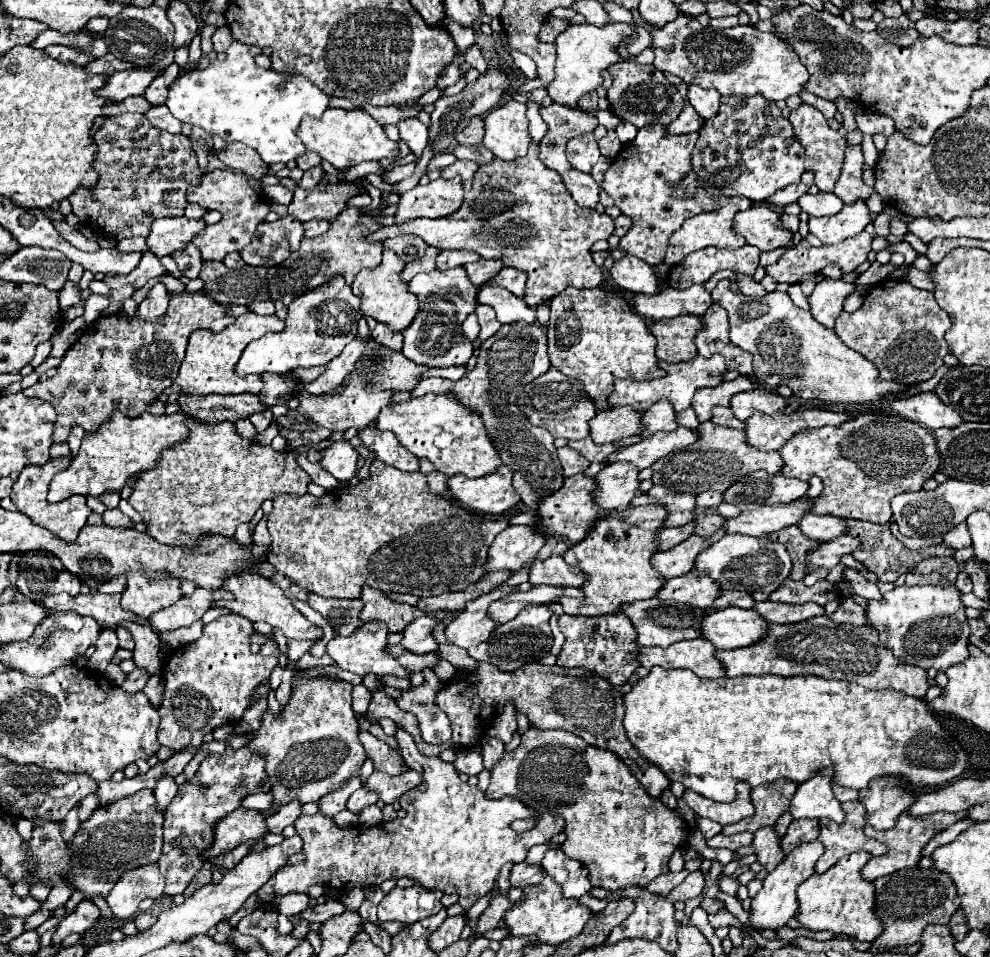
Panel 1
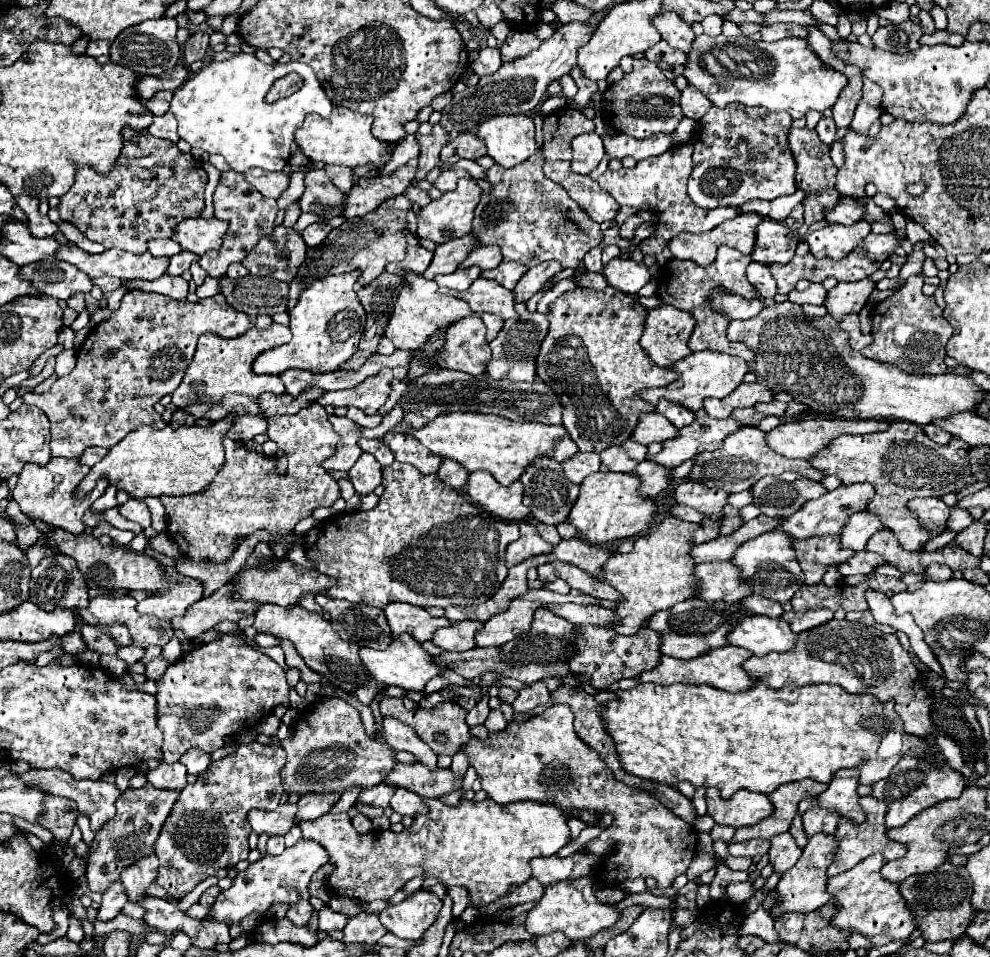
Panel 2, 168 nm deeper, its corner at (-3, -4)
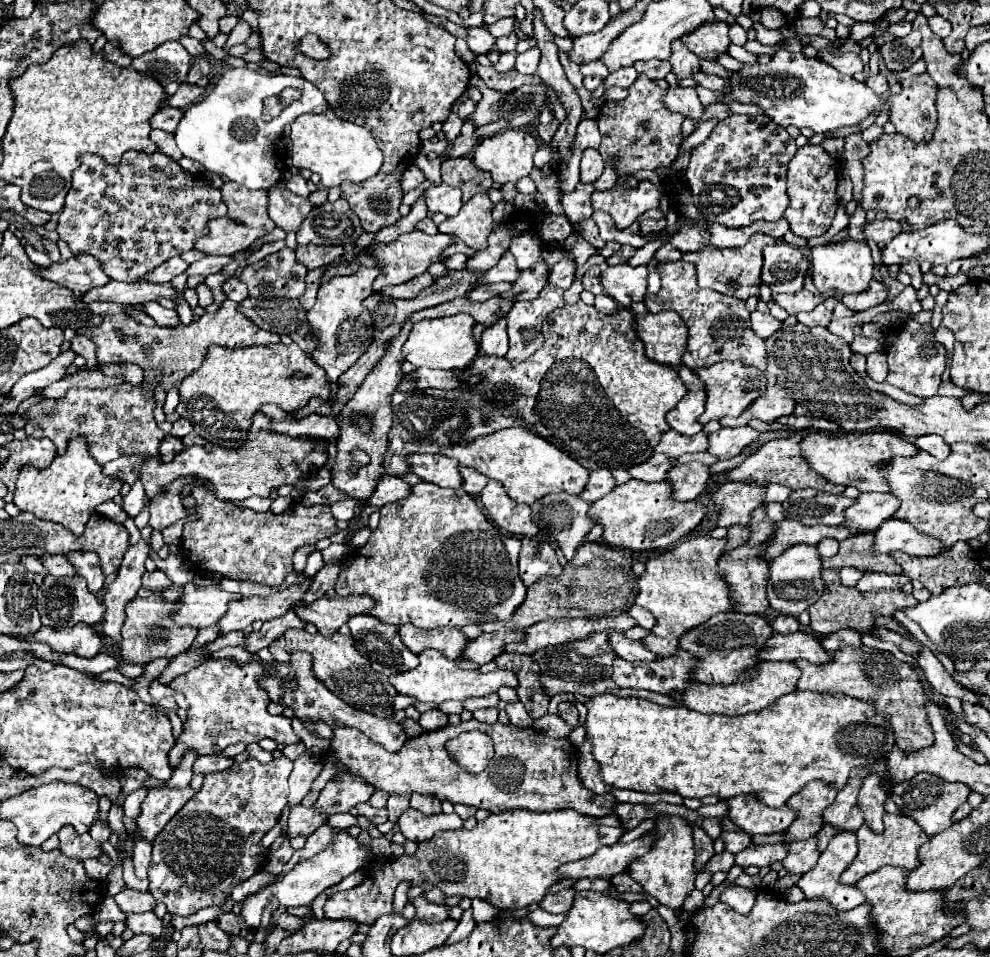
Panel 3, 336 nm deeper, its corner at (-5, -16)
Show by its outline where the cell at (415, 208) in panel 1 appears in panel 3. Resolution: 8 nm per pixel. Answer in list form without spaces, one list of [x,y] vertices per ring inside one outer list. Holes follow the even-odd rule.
[[[475,194],[457,216],[447,218],[439,232],[461,238],[469,248],[487,248],[487,236],[493,232],[493,202],[487,194]]]

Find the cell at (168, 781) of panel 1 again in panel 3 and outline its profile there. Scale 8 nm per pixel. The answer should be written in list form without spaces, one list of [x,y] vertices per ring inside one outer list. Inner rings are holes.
[[[185,752],[181,764],[175,768],[173,776],[169,778],[169,782],[165,786],[171,786],[171,788],[185,788],[189,782],[191,782],[191,776],[193,776],[193,764],[195,764],[195,758],[197,754],[195,752]]]

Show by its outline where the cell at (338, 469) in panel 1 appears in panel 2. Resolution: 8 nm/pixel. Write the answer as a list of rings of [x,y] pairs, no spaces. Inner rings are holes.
[[[363,452],[353,468],[347,472],[347,476],[355,486],[357,494],[369,494],[381,484],[381,466],[371,454]]]

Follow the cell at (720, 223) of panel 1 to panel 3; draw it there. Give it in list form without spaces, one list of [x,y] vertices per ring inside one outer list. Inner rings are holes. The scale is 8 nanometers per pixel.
[[[755,234],[743,248],[701,248],[699,252],[685,252],[683,260],[693,262],[697,266],[697,280],[701,288],[711,288],[715,292],[735,296],[739,300],[747,300],[751,296],[759,298],[761,286],[761,268],[763,268],[763,248],[767,244],[775,244],[771,236]]]

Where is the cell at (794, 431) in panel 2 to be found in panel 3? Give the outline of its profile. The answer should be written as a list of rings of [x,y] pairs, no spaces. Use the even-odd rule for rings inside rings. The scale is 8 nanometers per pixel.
[[[813,432],[801,442],[803,458],[819,472],[823,474],[831,484],[843,484],[843,486],[855,486],[861,492],[889,492],[891,486],[883,480],[883,474],[879,474],[879,464],[887,464],[887,460],[895,456],[915,456],[919,448],[909,442],[903,436],[891,434],[891,432],[839,432],[839,434],[823,434]]]

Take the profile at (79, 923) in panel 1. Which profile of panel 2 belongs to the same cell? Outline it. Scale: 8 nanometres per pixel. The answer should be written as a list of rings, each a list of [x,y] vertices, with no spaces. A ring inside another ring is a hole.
[[[115,882],[111,884],[105,892],[103,892],[103,900],[101,900],[101,906],[97,910],[97,922],[107,922],[107,920],[113,920],[121,908],[127,904],[127,896],[123,892],[123,886],[121,882]]]

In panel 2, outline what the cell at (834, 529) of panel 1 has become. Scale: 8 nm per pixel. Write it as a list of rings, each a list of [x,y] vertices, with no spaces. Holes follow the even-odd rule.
[[[857,512],[849,516],[849,522],[845,522],[845,528],[841,528],[841,546],[849,550],[863,550],[867,540],[883,528],[879,518],[869,512]]]

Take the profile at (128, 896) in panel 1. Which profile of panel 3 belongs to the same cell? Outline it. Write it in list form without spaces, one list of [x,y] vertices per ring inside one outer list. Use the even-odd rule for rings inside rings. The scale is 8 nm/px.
[[[135,836],[135,848],[131,858],[133,858],[137,878],[147,878],[147,868],[151,862],[151,842],[143,840],[141,836]]]

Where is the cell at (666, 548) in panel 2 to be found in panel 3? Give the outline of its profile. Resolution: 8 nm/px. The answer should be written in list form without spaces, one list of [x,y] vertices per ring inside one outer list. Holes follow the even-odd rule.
[[[699,536],[683,540],[671,552],[649,560],[647,570],[637,578],[641,592],[637,594],[635,604],[647,608],[657,618],[651,636],[647,636],[643,644],[657,656],[673,656],[675,652],[679,652],[681,636],[687,634],[691,628],[697,628],[715,614],[733,612],[733,598],[729,586],[717,568],[719,556],[725,552],[725,546],[725,538],[717,540]]]

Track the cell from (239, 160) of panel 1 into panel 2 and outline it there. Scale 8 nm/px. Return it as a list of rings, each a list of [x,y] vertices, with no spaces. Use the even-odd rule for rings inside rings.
[[[253,168],[243,172],[243,176],[267,198],[279,198],[279,194],[289,186],[289,176],[285,172],[265,172],[261,168]]]

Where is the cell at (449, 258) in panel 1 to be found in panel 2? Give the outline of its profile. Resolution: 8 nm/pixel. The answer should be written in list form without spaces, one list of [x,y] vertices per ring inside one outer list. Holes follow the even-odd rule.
[[[481,246],[477,250],[473,250],[465,262],[461,266],[479,266],[481,270],[487,270],[487,268],[495,268],[501,264],[501,252],[499,252],[499,246]]]

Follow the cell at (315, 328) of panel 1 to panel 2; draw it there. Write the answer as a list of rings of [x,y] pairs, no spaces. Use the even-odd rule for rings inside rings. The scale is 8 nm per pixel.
[[[359,272],[349,274],[337,274],[337,276],[325,276],[305,288],[295,304],[295,308],[289,312],[291,316],[291,332],[293,338],[289,344],[283,344],[281,348],[271,348],[269,352],[261,352],[257,360],[253,362],[253,372],[257,374],[281,374],[289,368],[299,368],[315,374],[325,374],[341,368],[357,350],[357,344],[361,340],[361,334],[365,330],[365,308],[361,306],[357,294],[355,294],[355,282],[359,278]]]

